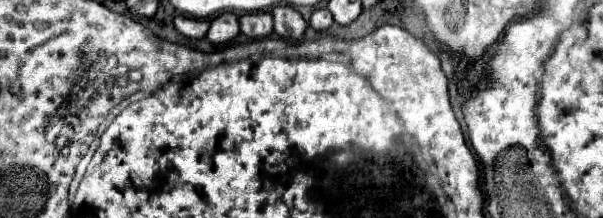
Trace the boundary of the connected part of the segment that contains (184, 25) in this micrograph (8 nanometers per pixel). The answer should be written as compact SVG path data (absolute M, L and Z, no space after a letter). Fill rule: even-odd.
M176 16L174 26L178 32L182 32L188 38L202 38L202 36L206 36L210 22L200 20L200 18L190 18L190 16Z

